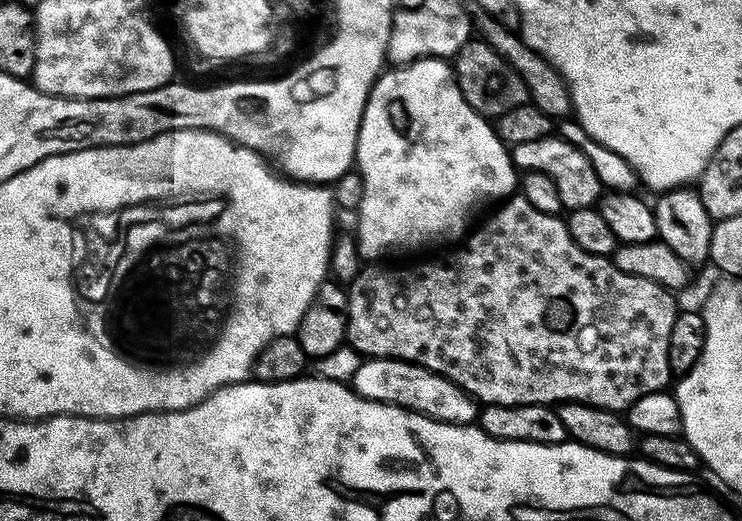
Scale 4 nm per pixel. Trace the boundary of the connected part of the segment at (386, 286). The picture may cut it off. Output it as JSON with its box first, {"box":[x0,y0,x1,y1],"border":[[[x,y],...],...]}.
{"box":[346,194,678,413],"border":[[[523,194],[505,199],[497,208],[500,209],[477,232],[469,231],[463,243],[449,251],[453,251],[449,256],[444,256],[433,264],[416,264],[413,268],[392,268],[389,272],[380,262],[372,262],[361,267],[346,288],[347,343],[364,358],[408,360],[411,364],[420,364],[423,368],[446,377],[447,380],[453,380],[469,396],[485,405],[547,404],[552,406],[557,402],[571,402],[588,404],[591,408],[604,408],[607,412],[623,413],[631,408],[634,402],[638,402],[638,398],[665,391],[669,387],[668,379],[673,379],[674,376],[672,367],[668,365],[668,351],[670,330],[674,326],[674,318],[678,311],[676,300],[672,297],[675,295],[669,289],[663,288],[661,284],[618,270],[608,256],[587,253],[586,250],[578,247],[576,239],[568,233],[567,223],[560,216],[542,214],[542,210],[534,210],[534,206],[526,202]]]}

